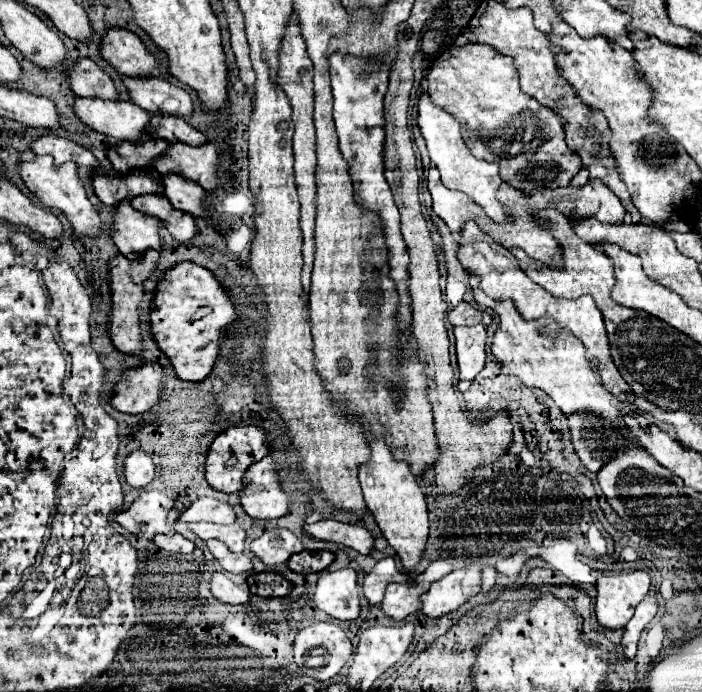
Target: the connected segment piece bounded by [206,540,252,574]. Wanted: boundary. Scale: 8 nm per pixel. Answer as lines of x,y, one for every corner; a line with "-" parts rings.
208,540
206,544
208,544
208,550
214,554
214,558
222,564
226,572
240,574
240,572
252,570
252,558
248,554
234,554
220,540

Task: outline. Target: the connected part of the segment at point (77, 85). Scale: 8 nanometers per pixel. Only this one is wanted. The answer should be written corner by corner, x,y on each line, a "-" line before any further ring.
82,58
68,76
70,88
76,96
98,98
98,100
120,100
120,94
110,78
94,60

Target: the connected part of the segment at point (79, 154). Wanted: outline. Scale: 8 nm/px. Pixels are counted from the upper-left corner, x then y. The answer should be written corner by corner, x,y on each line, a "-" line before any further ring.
42,136
32,144
34,154
50,154
54,158
56,166
62,166
66,162
76,162
80,166
90,166
90,168
98,168
98,160
96,156
86,150
84,146
66,140
66,138
58,138
58,136

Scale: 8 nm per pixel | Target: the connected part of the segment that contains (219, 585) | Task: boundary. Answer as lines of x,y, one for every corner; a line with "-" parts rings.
224,574
212,576
210,590
220,602
226,602
226,604
246,604
250,600
250,594
242,590
238,584
234,584
230,578
226,578

